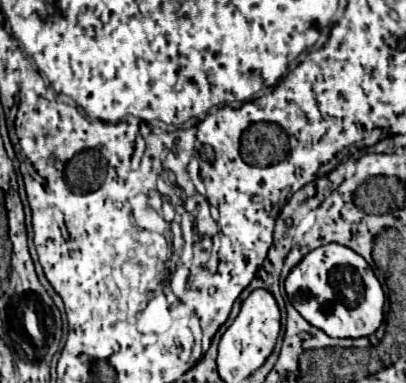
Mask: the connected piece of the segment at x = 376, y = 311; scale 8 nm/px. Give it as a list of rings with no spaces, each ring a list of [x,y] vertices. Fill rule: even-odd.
[[[327,243],[309,251],[287,275],[285,291],[301,317],[329,337],[355,339],[373,335],[383,323],[385,293],[381,283],[359,253],[339,243]]]

